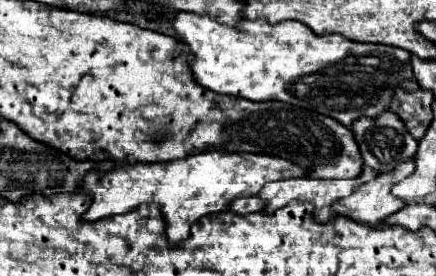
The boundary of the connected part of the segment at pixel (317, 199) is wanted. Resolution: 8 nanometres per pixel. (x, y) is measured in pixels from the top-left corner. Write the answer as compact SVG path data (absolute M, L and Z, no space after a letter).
M364 166L362 174L356 178L356 180L312 180L312 178L292 178L292 180L278 180L278 182L268 182L260 192L258 192L258 198L264 200L264 212L272 214L276 212L278 208L286 206L288 202L292 200L298 200L298 202L312 202L314 204L314 218L320 220L320 222L326 222L334 216L330 204L338 198L344 198L344 196L350 196L352 190L362 184L362 182L368 182L370 178L374 178L376 172L370 170L368 166Z

